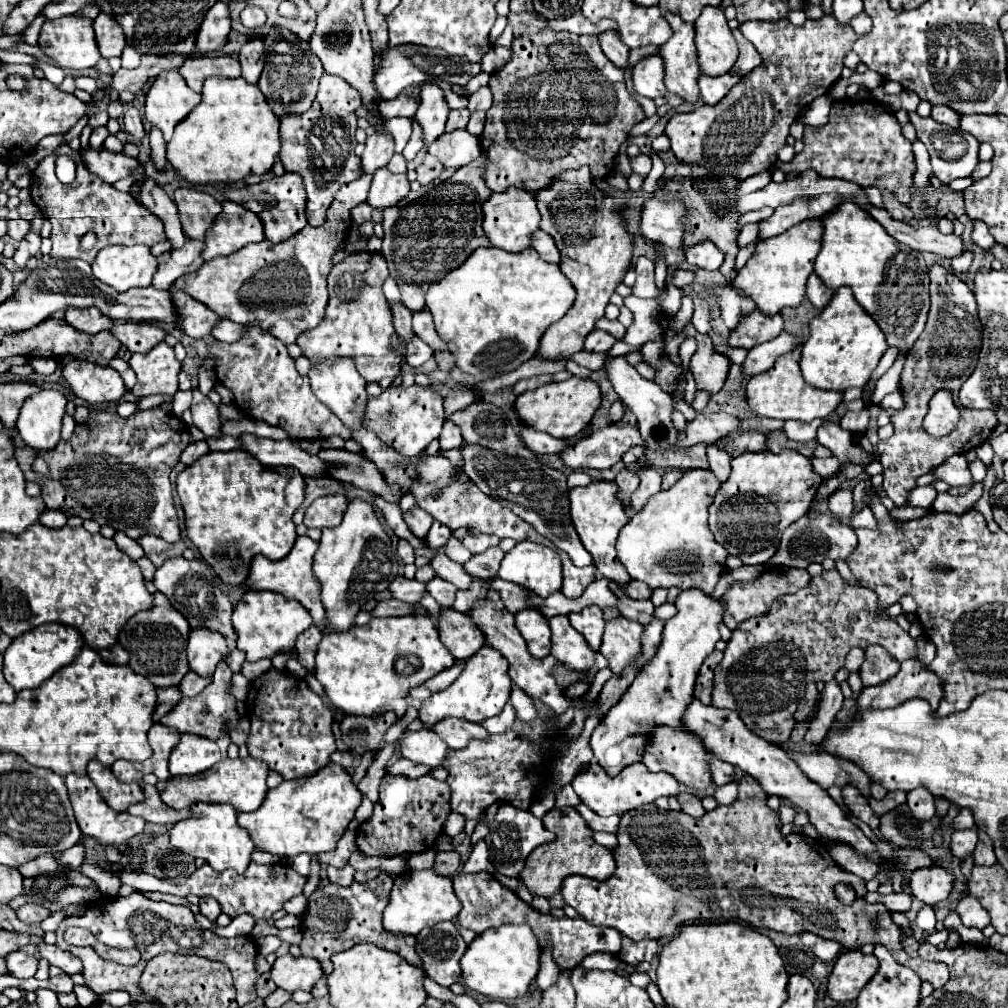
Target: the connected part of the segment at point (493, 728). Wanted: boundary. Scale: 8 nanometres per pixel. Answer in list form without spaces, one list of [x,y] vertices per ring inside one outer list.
[[[507,703],[499,715],[483,721],[481,725],[489,729],[489,733],[505,733],[507,729],[511,729],[511,723],[515,723],[515,709]]]

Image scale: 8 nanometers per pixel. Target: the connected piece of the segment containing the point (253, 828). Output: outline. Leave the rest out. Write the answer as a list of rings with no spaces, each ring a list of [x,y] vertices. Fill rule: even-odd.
[[[329,763],[311,777],[283,781],[279,787],[269,789],[257,811],[239,815],[239,825],[249,831],[259,851],[279,857],[295,857],[299,853],[319,855],[335,849],[359,803],[361,793],[351,783],[351,775],[341,765]]]

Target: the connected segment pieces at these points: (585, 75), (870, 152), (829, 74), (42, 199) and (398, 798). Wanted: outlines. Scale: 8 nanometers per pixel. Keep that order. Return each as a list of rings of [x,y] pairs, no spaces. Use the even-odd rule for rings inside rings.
[[[509,13],[513,33],[521,33],[513,41],[513,59],[491,75],[489,89],[493,91],[493,105],[487,111],[485,129],[481,133],[481,147],[487,155],[487,187],[491,191],[507,191],[509,187],[521,187],[525,191],[539,191],[551,185],[559,173],[579,169],[587,165],[593,179],[603,179],[611,167],[623,141],[635,123],[645,119],[643,109],[633,101],[625,87],[623,71],[615,67],[603,53],[595,35],[555,33],[537,13]],[[537,93],[547,95],[543,103],[537,103]]]
[[[843,99],[831,105],[829,121],[823,127],[805,127],[805,149],[795,155],[791,163],[775,161],[771,169],[785,173],[803,173],[807,169],[817,171],[821,177],[837,177],[853,181],[861,187],[877,187],[895,191],[899,189],[903,199],[911,197],[911,177],[915,173],[915,155],[911,143],[905,141],[901,125],[895,113],[885,109],[877,101]]]
[[[831,15],[821,21],[807,21],[801,27],[795,27],[789,19],[777,23],[747,21],[745,37],[763,57],[759,69],[751,73],[751,85],[739,81],[719,105],[703,105],[693,113],[675,113],[665,127],[671,151],[681,163],[731,171],[737,179],[771,167],[777,151],[785,145],[789,125],[815,97],[827,95],[841,75],[843,57],[857,41],[853,29],[849,25],[839,27]]]
[[[63,143],[55,153],[47,155],[39,167],[31,175],[31,199],[39,207],[45,219],[51,221],[51,257],[53,259],[83,259],[87,263],[93,263],[99,249],[107,245],[155,245],[159,241],[165,241],[163,223],[159,217],[149,213],[139,201],[135,201],[129,193],[117,191],[113,185],[99,181],[93,173],[87,173],[87,167],[83,165],[83,159],[77,151],[73,151],[67,143]],[[59,155],[69,155],[77,165],[77,177],[73,183],[63,185],[55,177],[55,159]],[[87,231],[93,231],[97,235],[97,245],[91,251],[79,249],[79,237]]]
[[[385,775],[379,789],[379,801],[375,803],[375,811],[371,819],[361,823],[357,831],[357,845],[365,855],[379,857],[427,851],[441,835],[443,821],[449,813],[449,785],[445,781],[437,781],[431,775],[423,775],[419,779]]]

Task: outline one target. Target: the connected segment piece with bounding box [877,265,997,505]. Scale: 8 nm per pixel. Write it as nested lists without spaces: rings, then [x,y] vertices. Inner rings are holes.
[[[933,265],[929,271],[931,283],[931,309],[927,317],[925,331],[915,341],[913,349],[907,355],[907,363],[901,375],[901,395],[907,403],[907,409],[901,413],[895,413],[891,417],[891,423],[895,427],[895,433],[891,439],[879,443],[877,455],[883,465],[883,485],[881,489],[887,493],[887,497],[895,505],[905,505],[907,493],[915,487],[915,479],[929,473],[929,469],[941,465],[947,457],[961,453],[965,455],[971,449],[977,449],[983,445],[991,431],[995,429],[995,413],[991,409],[961,409],[961,421],[949,433],[947,437],[933,439],[923,431],[923,417],[927,413],[927,403],[931,395],[937,389],[949,389],[953,393],[953,399],[959,401],[959,389],[963,381],[975,371],[979,349],[981,349],[981,321],[977,313],[977,303],[973,297],[973,291],[965,281],[959,277],[947,273],[947,269]]]

